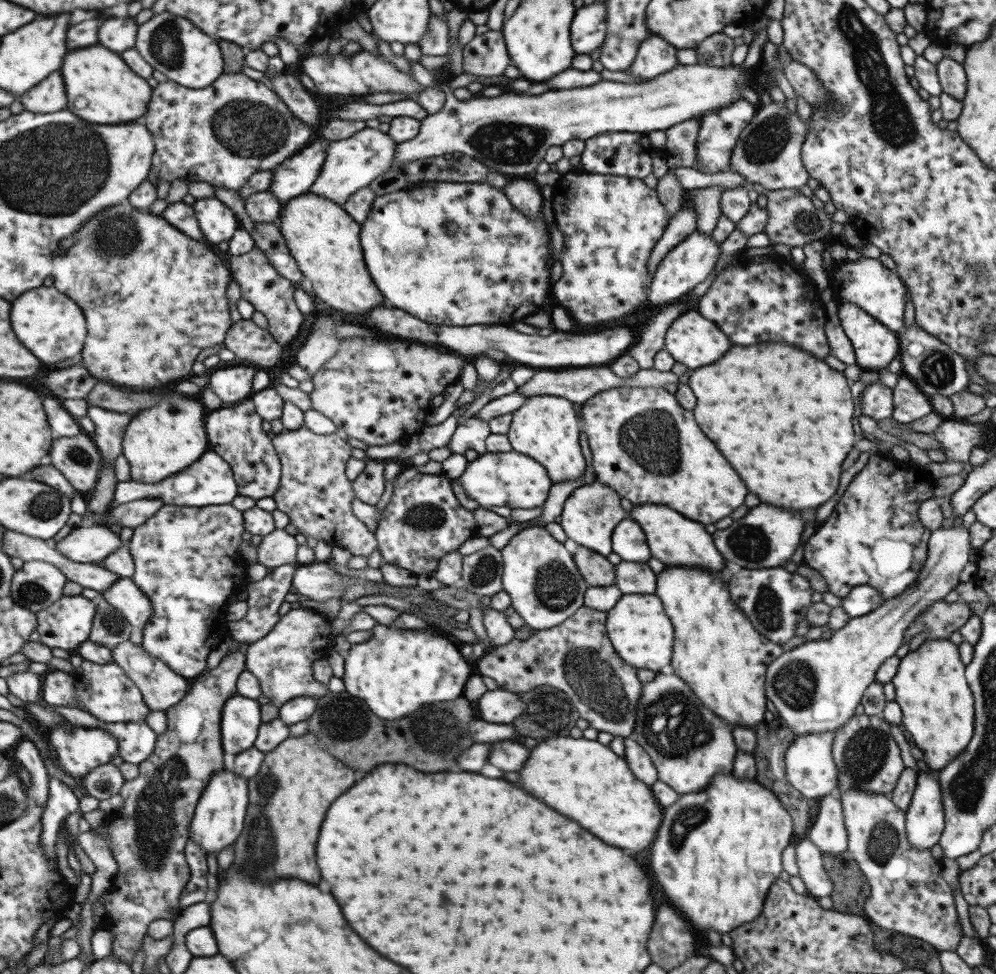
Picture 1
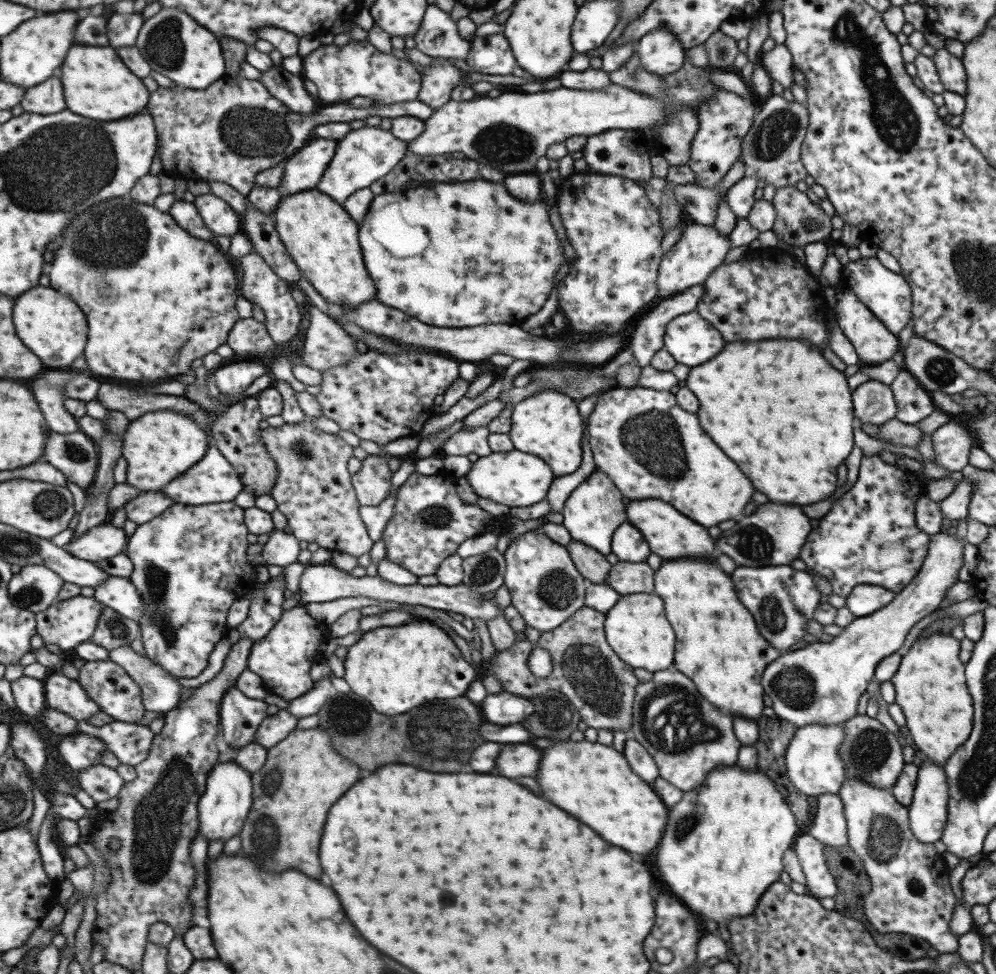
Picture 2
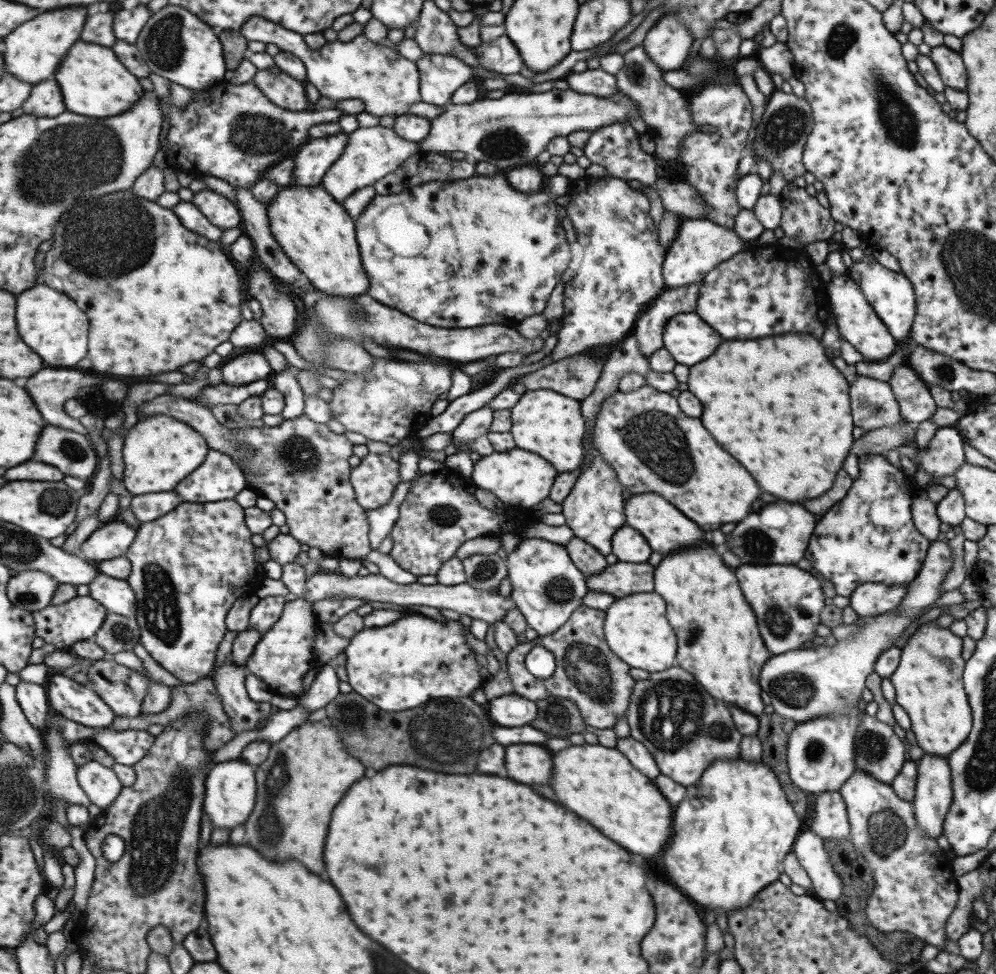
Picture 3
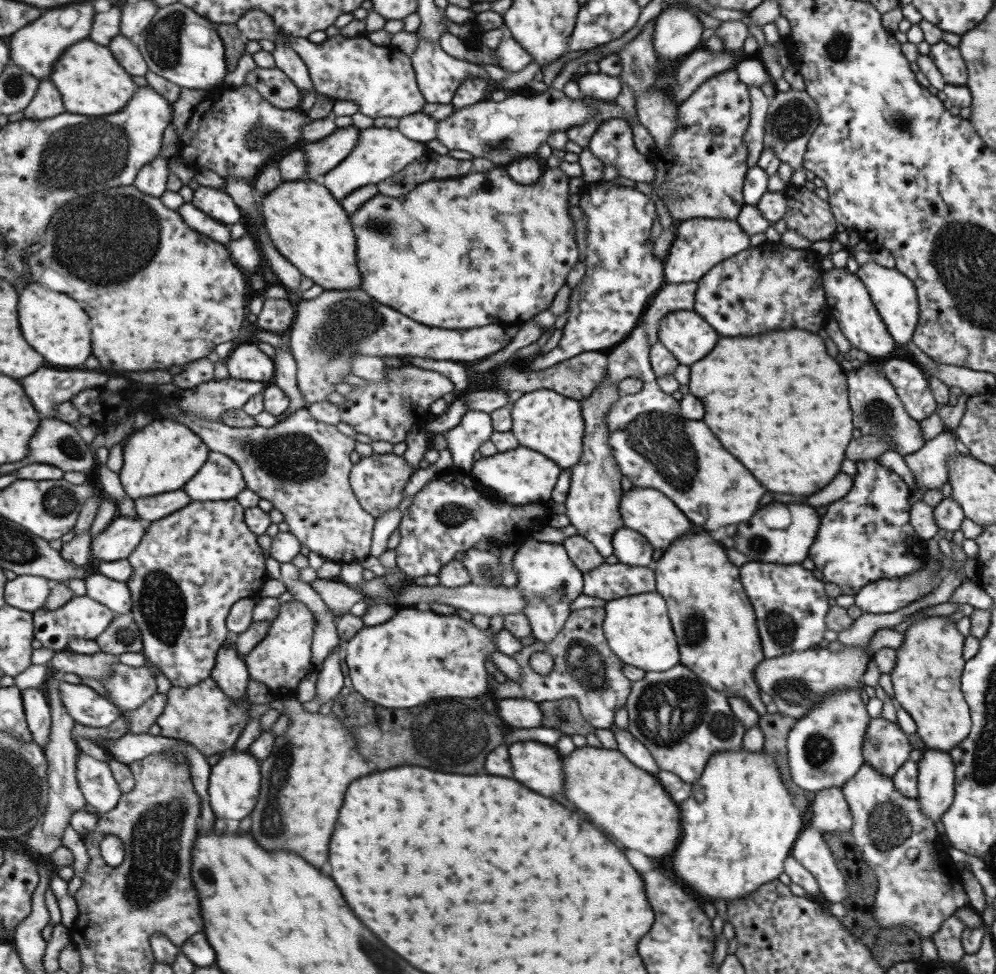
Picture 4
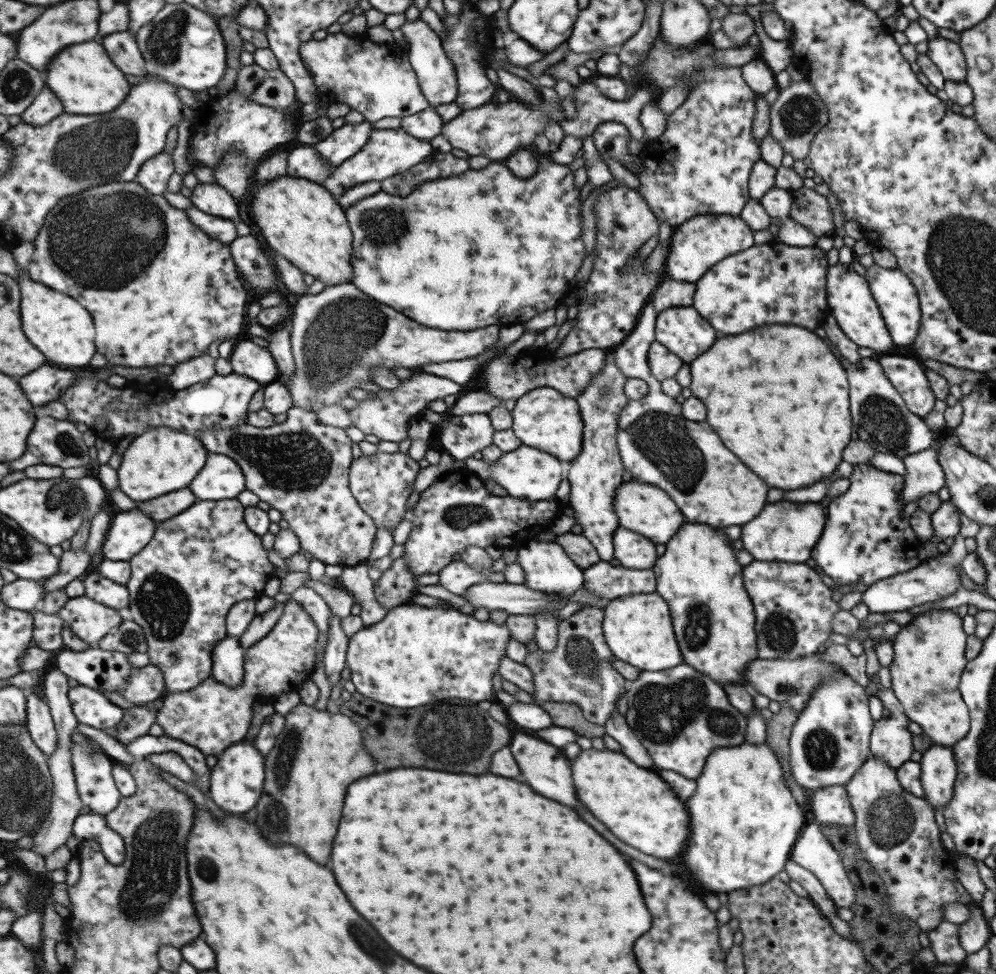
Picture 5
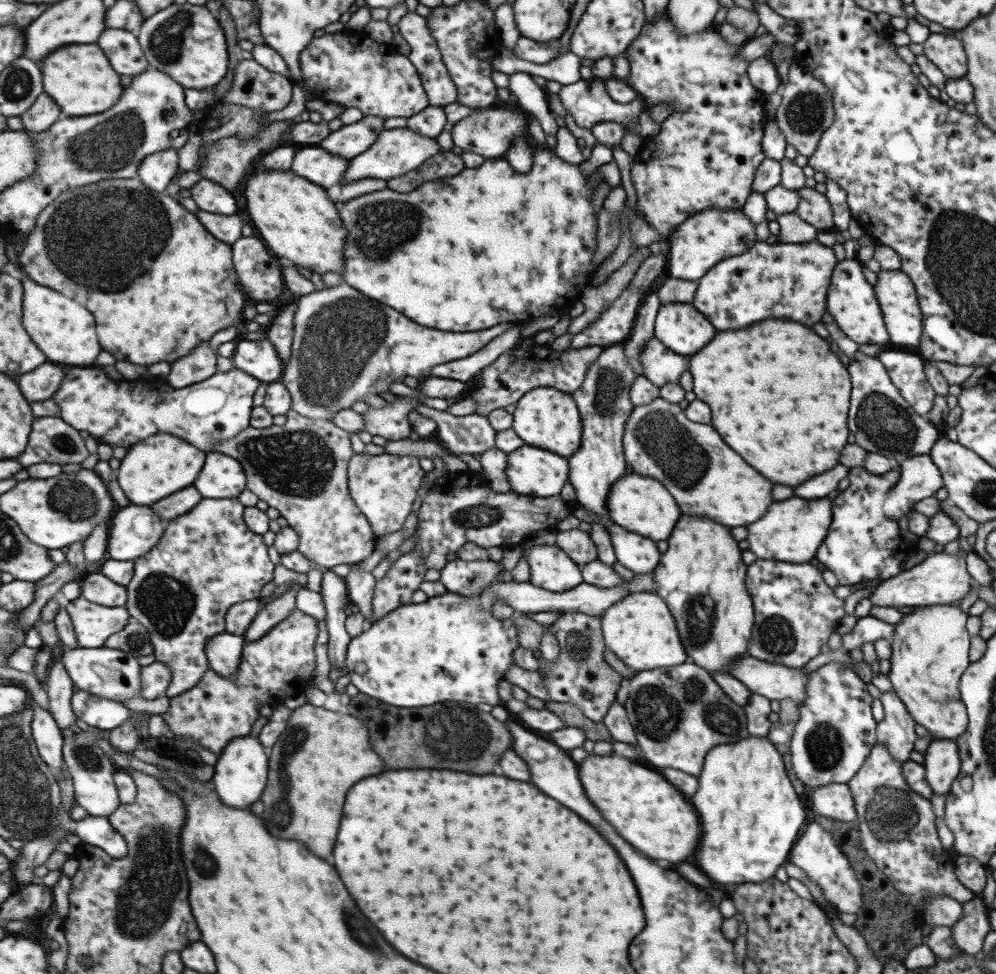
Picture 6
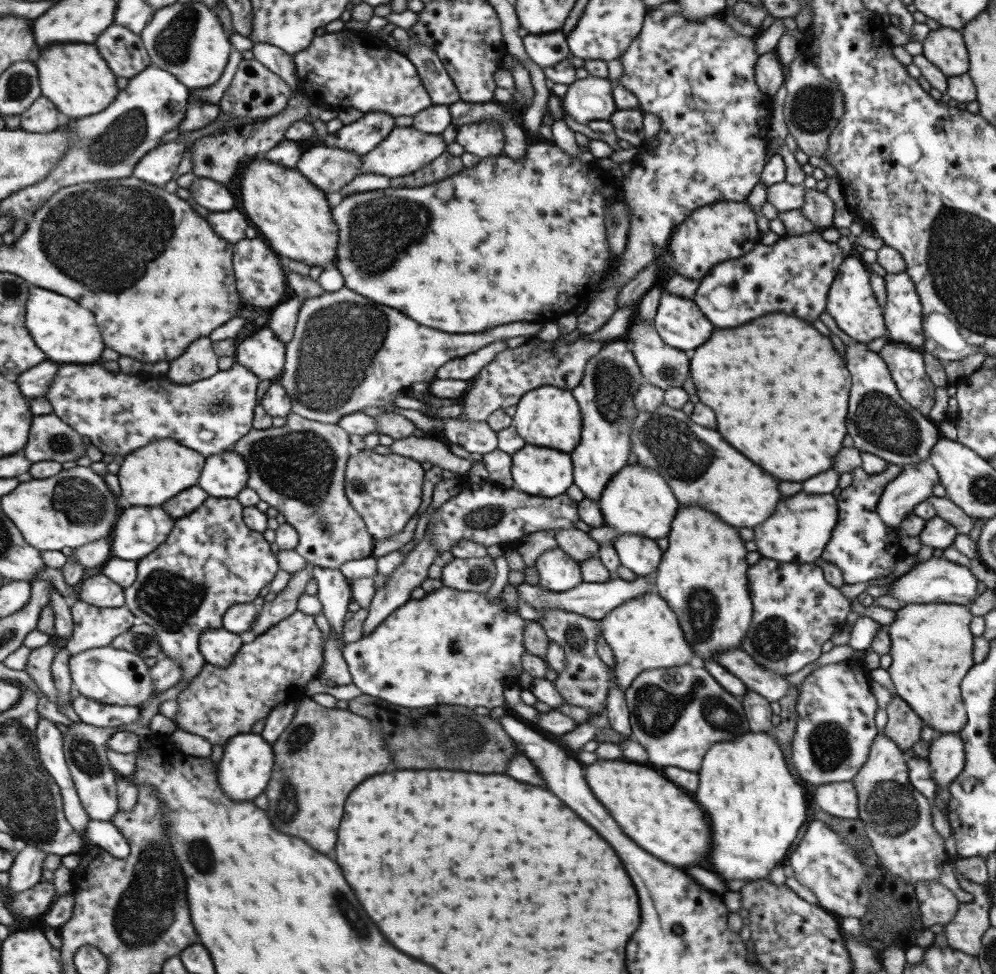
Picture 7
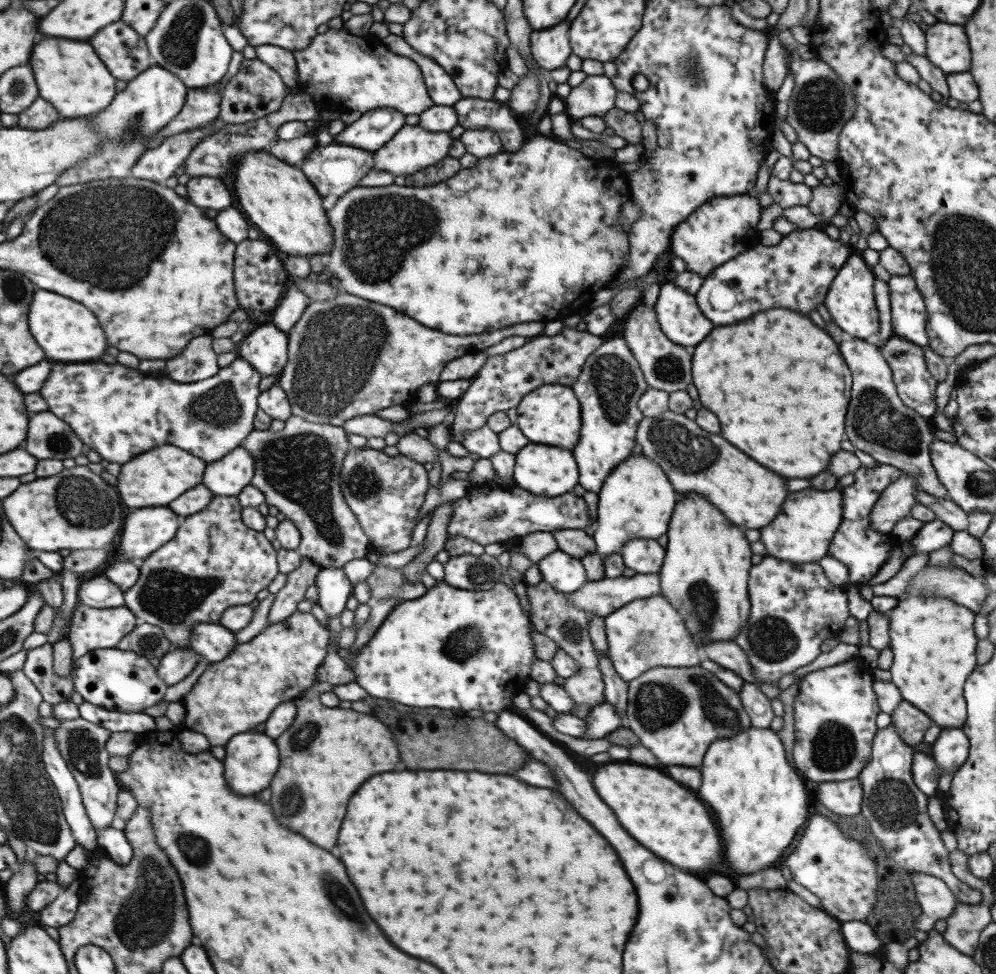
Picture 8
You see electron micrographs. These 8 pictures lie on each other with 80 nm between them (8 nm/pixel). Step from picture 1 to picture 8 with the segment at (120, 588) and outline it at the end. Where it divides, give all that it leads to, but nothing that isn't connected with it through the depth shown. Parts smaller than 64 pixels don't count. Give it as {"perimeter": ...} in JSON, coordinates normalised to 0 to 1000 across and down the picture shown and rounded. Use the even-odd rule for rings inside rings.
{"perimeter":[[[101,588],[80,599],[77,614],[79,620],[90,624],[124,622],[123,608]]]}

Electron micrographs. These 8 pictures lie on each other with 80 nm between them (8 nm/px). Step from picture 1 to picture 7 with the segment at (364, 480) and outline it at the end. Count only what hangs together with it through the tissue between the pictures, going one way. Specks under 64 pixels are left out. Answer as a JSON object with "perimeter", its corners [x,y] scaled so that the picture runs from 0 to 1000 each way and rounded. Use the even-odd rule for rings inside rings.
{"perimeter":[[[368,460],[353,463],[345,480],[344,503],[352,522],[363,532],[371,552],[383,554],[405,544],[423,517],[425,486],[422,475],[406,468],[382,467]]]}

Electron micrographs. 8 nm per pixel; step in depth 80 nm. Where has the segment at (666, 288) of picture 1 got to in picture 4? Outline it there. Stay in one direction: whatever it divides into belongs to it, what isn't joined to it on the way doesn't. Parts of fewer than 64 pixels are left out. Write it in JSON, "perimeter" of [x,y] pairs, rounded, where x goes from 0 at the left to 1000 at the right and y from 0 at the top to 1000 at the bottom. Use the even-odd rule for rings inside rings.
{"perimeter":[[[694,224],[681,228],[678,242],[665,268],[667,287],[674,292],[699,291],[718,271],[752,255],[752,241],[739,226]]]}

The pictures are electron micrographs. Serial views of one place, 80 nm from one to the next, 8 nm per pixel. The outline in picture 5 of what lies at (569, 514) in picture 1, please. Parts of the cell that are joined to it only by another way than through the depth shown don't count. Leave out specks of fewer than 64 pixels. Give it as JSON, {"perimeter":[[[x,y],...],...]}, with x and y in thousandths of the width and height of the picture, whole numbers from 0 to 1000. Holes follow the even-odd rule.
{"perimeter":[[[615,357],[607,361],[604,379],[590,390],[587,400],[576,409],[584,431],[584,453],[581,466],[572,472],[568,489],[572,506],[568,518],[575,524],[577,538],[583,540],[583,548],[597,562],[602,575],[611,577],[616,573],[614,548],[620,541],[614,513],[627,484],[618,455],[620,427],[631,414],[631,409],[626,403],[629,386],[617,374]]]}

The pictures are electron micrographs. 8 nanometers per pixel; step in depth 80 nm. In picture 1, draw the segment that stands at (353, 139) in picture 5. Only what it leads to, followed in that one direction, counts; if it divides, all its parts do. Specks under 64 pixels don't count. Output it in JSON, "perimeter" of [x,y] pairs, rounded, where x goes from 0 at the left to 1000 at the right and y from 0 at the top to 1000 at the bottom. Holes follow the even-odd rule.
{"perimeter":[[[318,145],[286,163],[273,175],[268,196],[272,197],[282,210],[291,203],[308,198],[322,176],[326,155],[328,148]]]}

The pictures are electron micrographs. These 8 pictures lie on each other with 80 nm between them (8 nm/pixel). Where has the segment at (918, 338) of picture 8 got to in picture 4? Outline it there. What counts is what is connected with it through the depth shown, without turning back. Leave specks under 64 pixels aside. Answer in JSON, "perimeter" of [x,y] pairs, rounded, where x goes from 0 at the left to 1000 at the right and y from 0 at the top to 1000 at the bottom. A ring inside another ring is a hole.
{"perimeter":[[[876,267],[862,272],[857,282],[868,293],[870,302],[895,347],[903,353],[913,351],[920,336],[922,322],[920,298],[915,287],[907,283],[906,279],[901,276],[887,275]]]}

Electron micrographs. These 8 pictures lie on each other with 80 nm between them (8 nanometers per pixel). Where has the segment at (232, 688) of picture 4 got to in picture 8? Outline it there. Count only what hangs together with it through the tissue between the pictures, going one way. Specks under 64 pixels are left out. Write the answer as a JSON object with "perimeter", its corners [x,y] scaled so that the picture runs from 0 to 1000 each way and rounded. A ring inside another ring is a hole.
{"perimeter":[[[196,641],[192,645],[191,665],[210,681],[222,680],[237,661],[236,651],[220,641]]]}

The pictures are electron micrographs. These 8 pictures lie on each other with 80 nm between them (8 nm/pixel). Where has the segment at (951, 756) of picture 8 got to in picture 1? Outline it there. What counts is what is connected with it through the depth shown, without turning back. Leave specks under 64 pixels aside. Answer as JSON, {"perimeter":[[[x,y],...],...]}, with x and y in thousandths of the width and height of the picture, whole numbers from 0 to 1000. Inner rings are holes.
{"perimeter":[[[922,792],[913,828],[908,832],[909,854],[916,870],[933,872],[942,867],[948,849],[948,834],[942,797]]]}

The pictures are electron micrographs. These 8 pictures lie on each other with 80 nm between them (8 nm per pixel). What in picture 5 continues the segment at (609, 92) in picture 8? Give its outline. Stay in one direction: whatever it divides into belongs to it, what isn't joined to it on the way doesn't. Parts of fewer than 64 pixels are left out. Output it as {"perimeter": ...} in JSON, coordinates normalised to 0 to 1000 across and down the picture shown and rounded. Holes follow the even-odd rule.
{"perimeter":[[[589,81],[583,82],[582,84],[583,86],[579,86],[579,88],[573,88],[569,86],[568,82],[559,82],[555,89],[561,101],[567,101],[567,99],[574,99],[575,101],[577,121],[572,124],[565,123],[563,127],[560,127],[563,134],[565,134],[568,140],[577,140],[577,142],[585,144],[586,141],[593,140],[601,127],[617,125],[630,132],[633,142],[644,146],[645,148],[651,146],[650,141],[648,141],[648,136],[646,136],[646,131],[643,129],[641,123],[642,114],[644,114],[646,108],[650,107],[653,102],[659,101],[660,90],[647,86],[646,88],[639,90],[632,102],[627,104],[616,104],[606,100],[605,97],[601,97],[601,94],[599,94],[600,90],[595,85],[589,83]]]}

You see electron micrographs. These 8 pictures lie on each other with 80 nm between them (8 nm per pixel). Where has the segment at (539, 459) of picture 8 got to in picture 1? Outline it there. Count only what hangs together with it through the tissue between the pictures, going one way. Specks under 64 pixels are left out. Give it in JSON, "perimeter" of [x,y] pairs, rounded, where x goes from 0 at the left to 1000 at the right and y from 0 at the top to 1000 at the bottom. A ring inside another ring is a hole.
{"perimeter":[[[515,462],[480,467],[469,475],[459,492],[466,506],[486,523],[492,520],[512,523],[543,521],[554,496],[544,476]]]}

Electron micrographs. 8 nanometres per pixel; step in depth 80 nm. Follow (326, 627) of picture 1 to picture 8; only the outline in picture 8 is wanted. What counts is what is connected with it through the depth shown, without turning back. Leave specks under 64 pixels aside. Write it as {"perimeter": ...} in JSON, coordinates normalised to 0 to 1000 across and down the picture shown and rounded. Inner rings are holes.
{"perimeter":[[[294,628],[287,637],[267,645],[250,659],[234,664],[224,679],[211,681],[200,693],[192,707],[183,716],[186,733],[182,747],[203,754],[211,766],[226,766],[232,756],[249,752],[266,742],[271,731],[284,720],[295,719],[317,698],[317,690],[333,664],[330,649],[309,628]]]}

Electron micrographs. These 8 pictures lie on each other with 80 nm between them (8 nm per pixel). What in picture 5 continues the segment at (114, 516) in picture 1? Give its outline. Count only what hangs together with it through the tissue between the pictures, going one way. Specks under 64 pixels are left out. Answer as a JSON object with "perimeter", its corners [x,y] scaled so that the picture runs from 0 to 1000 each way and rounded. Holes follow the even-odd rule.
{"perimeter":[[[180,503],[180,505],[172,505],[168,509],[160,509],[160,511],[154,511],[147,513],[146,515],[140,515],[138,522],[144,524],[144,528],[147,528],[152,534],[168,534],[180,526],[184,526],[186,522],[190,522],[198,511],[188,503]]]}

